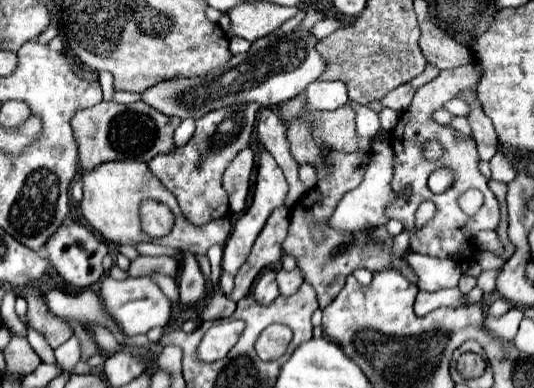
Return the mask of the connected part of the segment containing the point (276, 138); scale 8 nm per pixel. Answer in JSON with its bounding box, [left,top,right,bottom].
[258,107,306,205]

